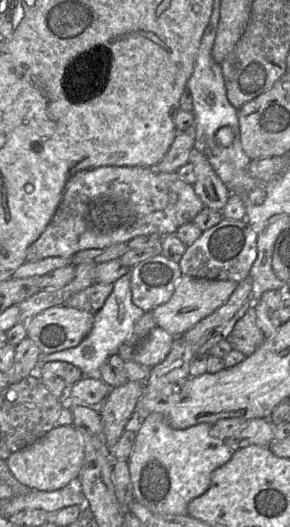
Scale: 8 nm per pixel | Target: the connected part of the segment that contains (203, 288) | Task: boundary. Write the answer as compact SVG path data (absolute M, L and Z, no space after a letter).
M182 275L175 284L171 298L151 311L156 326L174 336L182 336L197 322L223 305L237 285L238 283L232 280L210 280Z

